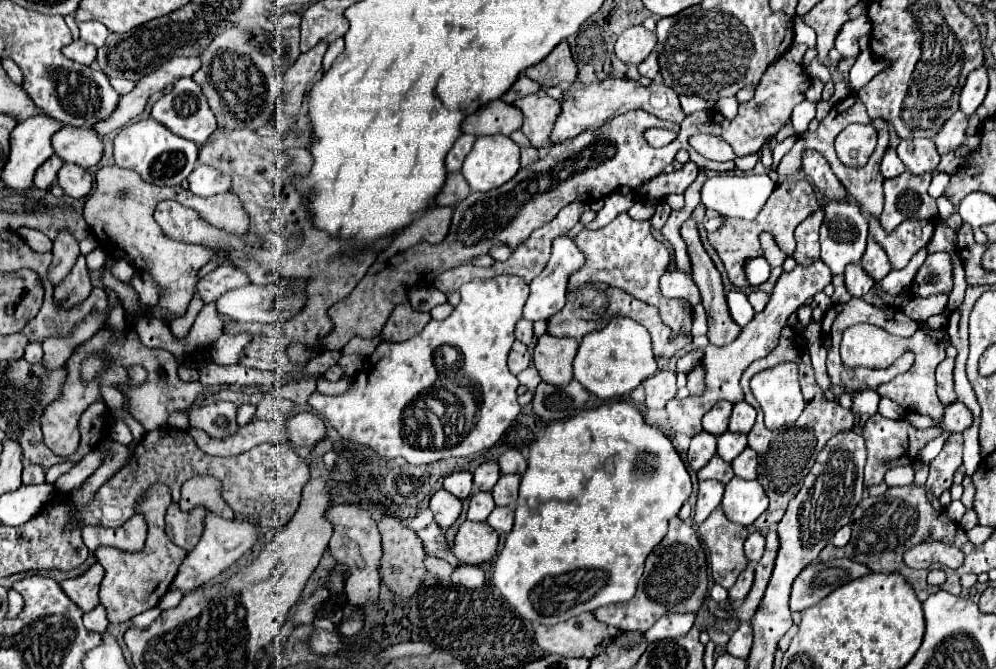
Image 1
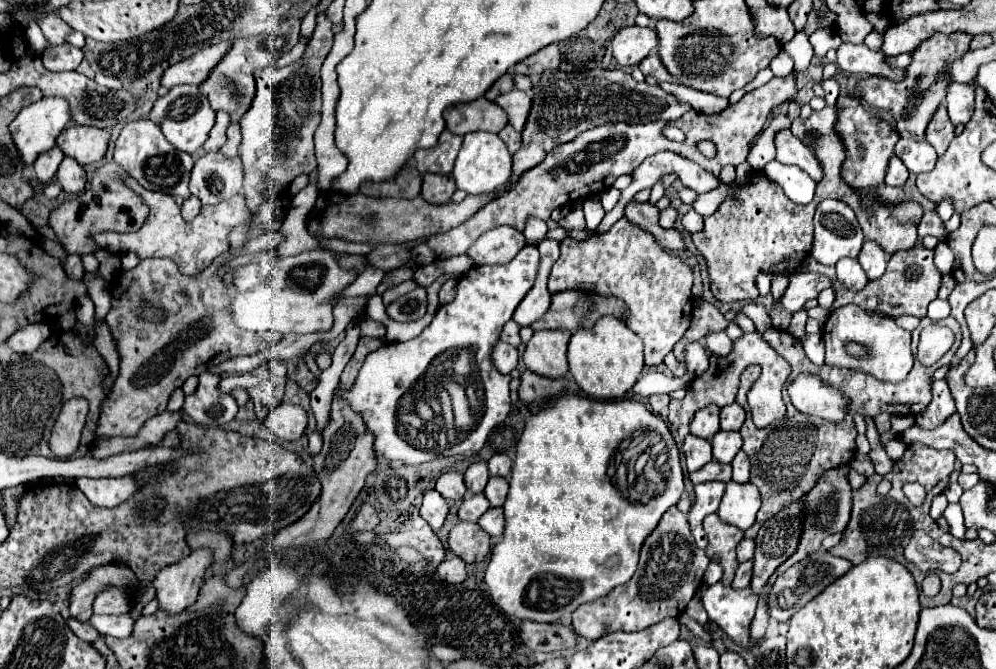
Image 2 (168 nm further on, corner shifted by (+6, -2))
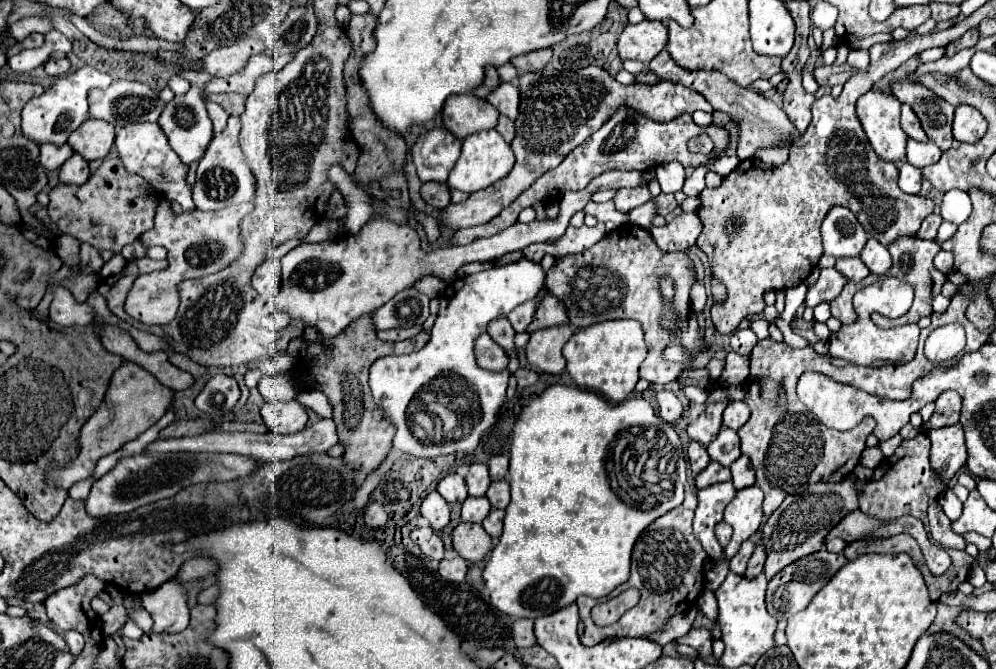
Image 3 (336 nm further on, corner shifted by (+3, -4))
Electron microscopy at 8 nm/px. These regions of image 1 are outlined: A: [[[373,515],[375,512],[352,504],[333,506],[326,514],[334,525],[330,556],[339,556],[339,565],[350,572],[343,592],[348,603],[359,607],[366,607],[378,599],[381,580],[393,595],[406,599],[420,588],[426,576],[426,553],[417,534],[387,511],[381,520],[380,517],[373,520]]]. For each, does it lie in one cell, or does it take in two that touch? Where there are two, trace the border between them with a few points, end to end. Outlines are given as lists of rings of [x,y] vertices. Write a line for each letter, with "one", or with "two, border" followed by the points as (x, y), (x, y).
A: two, border (377, 520), (382, 549), (378, 567), (381, 579)

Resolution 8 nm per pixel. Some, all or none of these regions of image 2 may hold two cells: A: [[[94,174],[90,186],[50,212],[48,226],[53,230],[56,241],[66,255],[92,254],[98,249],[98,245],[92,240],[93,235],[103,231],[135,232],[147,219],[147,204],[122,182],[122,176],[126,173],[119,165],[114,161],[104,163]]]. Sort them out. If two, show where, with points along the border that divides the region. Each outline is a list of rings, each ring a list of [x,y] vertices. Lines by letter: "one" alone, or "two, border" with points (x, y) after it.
A: one

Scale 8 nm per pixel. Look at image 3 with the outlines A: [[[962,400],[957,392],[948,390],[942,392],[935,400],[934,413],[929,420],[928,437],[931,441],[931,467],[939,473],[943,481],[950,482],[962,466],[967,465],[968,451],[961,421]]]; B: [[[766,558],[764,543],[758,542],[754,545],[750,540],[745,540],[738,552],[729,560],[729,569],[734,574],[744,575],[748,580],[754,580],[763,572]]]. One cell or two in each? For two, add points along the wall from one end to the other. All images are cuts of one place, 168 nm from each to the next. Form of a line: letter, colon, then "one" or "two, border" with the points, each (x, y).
A: two, border (959, 422), (944, 425), (929, 429)
B: two, border (755, 545), (747, 561), (744, 574)

